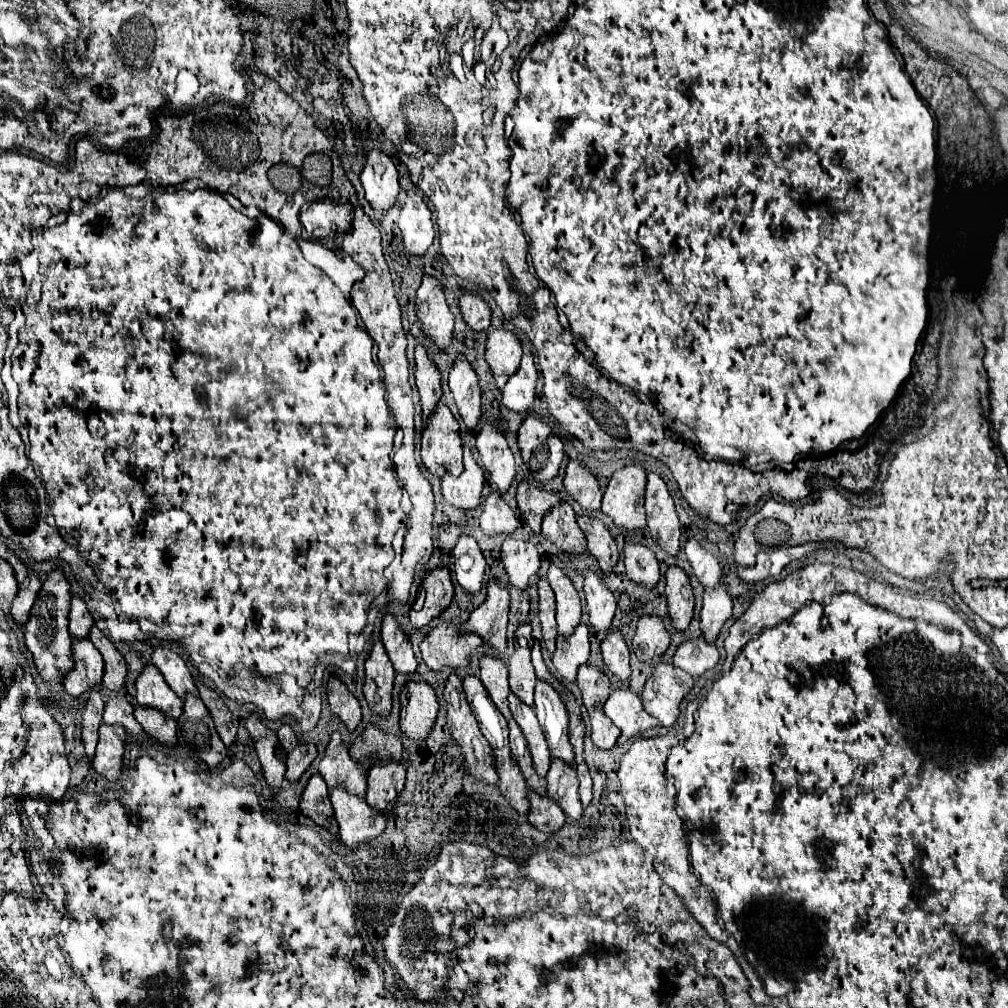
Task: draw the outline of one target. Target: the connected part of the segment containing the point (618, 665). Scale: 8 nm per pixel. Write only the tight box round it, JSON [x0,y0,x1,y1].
[601,632,631,680]

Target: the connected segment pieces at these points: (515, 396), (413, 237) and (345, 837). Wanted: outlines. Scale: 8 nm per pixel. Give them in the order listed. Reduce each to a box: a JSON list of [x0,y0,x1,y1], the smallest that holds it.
[[503,354,537,416],[397,192,435,256],[331,788,385,850]]

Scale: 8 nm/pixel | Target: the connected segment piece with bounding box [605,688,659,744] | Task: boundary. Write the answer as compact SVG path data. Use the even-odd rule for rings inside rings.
M619 688L611 692L611 696L605 702L605 714L621 730L617 744L625 744L629 738L637 736L639 732L659 726L659 720L655 720L651 714L643 710L641 698L627 688Z

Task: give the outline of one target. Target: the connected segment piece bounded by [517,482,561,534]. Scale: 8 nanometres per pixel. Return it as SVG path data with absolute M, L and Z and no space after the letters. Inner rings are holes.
M519 484L517 486L517 508L521 512L521 518L529 524L529 528L539 534L543 516L551 512L551 508L559 506L559 498L547 490L541 490L533 484Z

